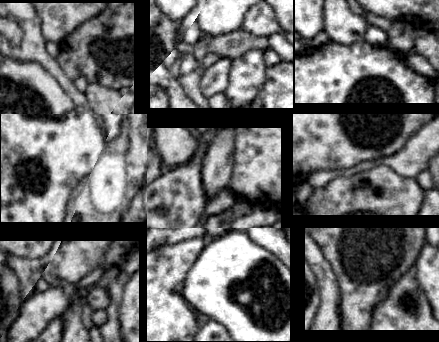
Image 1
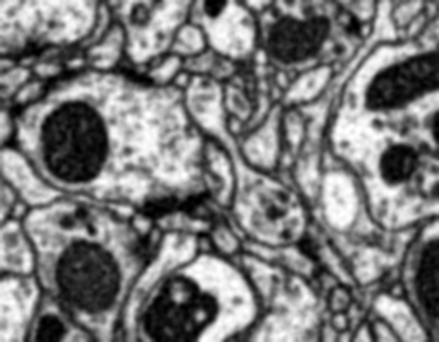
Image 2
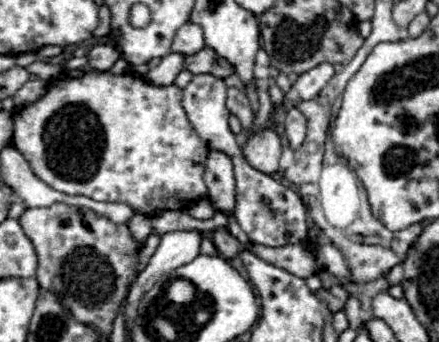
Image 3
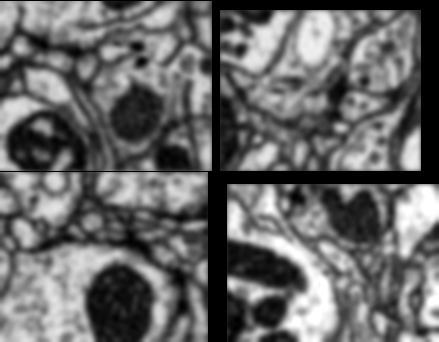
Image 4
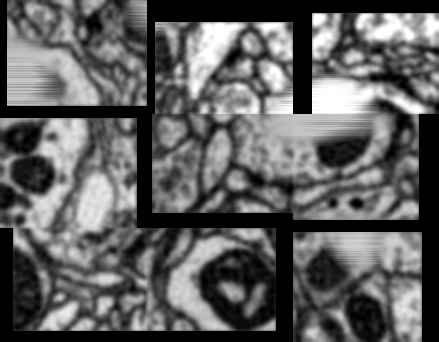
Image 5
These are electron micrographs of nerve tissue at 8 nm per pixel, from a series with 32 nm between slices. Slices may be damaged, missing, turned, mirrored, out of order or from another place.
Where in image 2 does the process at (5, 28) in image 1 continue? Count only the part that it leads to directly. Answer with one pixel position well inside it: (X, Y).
(403, 13)

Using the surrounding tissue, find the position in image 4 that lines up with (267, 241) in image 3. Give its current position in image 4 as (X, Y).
(386, 87)

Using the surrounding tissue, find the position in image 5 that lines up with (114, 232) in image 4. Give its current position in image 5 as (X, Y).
(375, 67)

